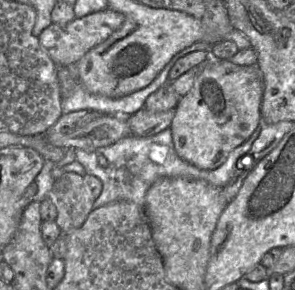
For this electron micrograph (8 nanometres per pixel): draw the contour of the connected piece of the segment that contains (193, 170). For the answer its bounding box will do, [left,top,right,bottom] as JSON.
[75,118,265,209]

